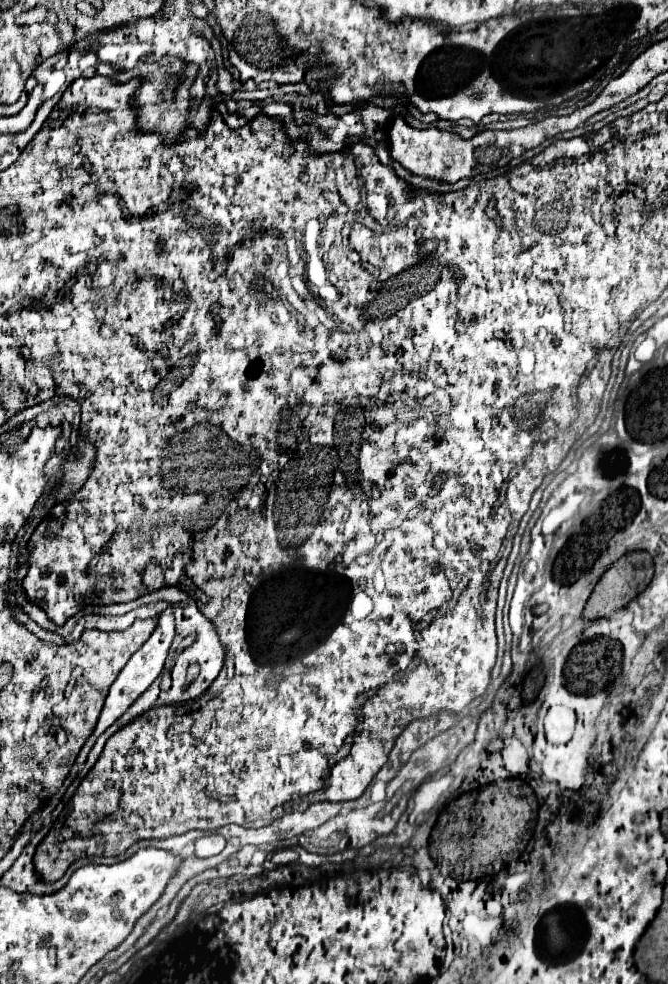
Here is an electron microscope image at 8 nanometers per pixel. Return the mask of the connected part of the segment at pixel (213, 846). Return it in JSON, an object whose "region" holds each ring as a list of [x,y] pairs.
{"region":[[[219,833],[205,835],[205,837],[201,837],[193,843],[193,849],[195,849],[197,857],[213,857],[213,855],[221,853],[223,847],[225,847],[225,837],[219,835]]]}

